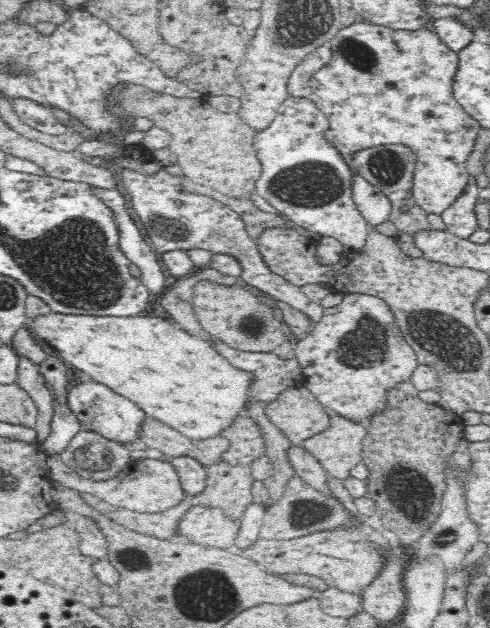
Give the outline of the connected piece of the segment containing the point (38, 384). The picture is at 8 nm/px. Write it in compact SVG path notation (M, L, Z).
M19 357L16 384L20 386L36 403L38 407L38 418L34 430L39 443L43 442L51 431L52 414L54 414L54 398L49 392L44 377L40 373L41 365L36 365L26 359Z

